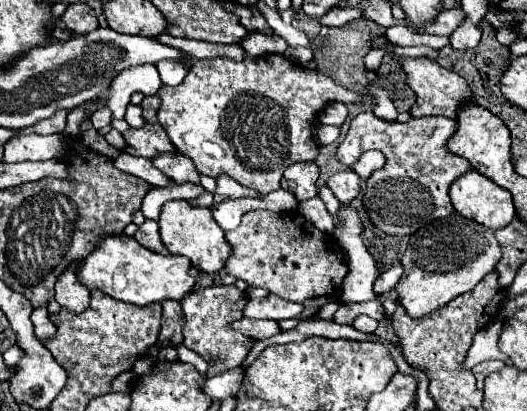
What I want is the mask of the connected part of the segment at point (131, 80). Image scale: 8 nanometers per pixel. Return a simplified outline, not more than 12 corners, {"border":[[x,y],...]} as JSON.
{"border":[[154,64],[134,66],[112,80],[106,106],[124,118],[134,92],[160,88]]}

